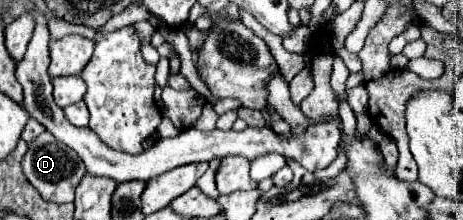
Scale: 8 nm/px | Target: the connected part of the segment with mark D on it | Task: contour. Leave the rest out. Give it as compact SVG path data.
M40 134L36 140L28 144L28 152L22 160L22 170L28 182L40 192L40 196L56 204L74 202L74 190L80 178L86 174L86 168L82 160L78 160L78 154L70 146L58 142L52 134Z

